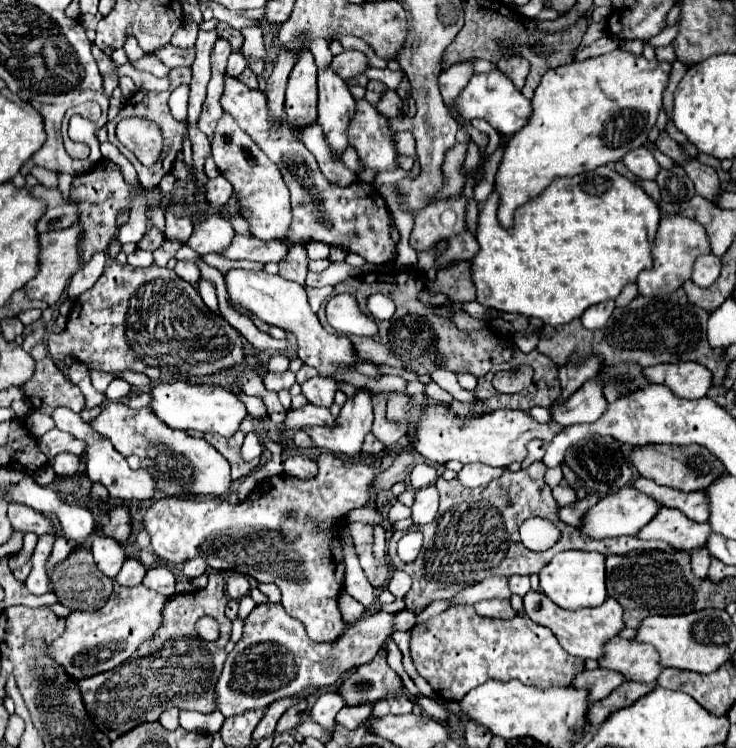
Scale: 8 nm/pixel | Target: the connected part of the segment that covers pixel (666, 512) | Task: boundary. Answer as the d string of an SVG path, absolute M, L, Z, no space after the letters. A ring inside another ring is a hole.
M662 507L660 513L638 533L638 539L660 539L676 549L690 551L706 547L710 533L710 523L696 523L678 509Z

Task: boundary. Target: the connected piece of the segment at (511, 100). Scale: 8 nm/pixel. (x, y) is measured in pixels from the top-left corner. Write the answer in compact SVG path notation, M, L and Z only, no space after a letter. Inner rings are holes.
M492 69L490 73L474 75L466 85L466 89L462 91L462 95L458 97L456 107L466 121L474 117L486 119L502 135L516 133L530 119L530 99L526 99L518 89L514 89L514 83L498 69Z

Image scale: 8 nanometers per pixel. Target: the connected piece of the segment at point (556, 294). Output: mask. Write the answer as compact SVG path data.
M598 167L590 173L582 173L578 177L558 177L558 181L552 181L546 191L542 191L542 195L530 199L528 203L524 203L522 207L516 209L514 213L514 225L510 229L502 227L496 219L496 209L499 205L499 195L493 191L490 197L484 201L484 205L480 207L480 215L478 215L478 227L476 227L476 241L480 245L478 253L472 257L470 261L470 269L472 269L472 281L476 287L476 301L488 309L496 309L496 311L506 311L506 313L520 313L520 315L528 315L528 317L536 317L540 321L544 321L546 325L564 325L570 323L572 319L580 317L588 307L602 303L606 299L616 299L620 295L620 291L624 289L626 283L636 281L638 273L646 267L652 265L652 255L650 249L654 245L654 235L658 231L658 223L660 223L660 211L658 205L642 191L640 185L630 183L630 179L622 177L620 173L616 173L610 167Z

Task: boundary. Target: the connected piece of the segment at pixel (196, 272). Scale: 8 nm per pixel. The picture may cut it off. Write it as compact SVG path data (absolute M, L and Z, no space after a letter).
M178 261L178 265L176 265L174 271L176 271L178 277L182 277L184 281L188 281L188 283L192 283L192 285L196 285L198 279L200 279L200 269L198 269L198 265L194 265L194 263L190 263L190 261Z

